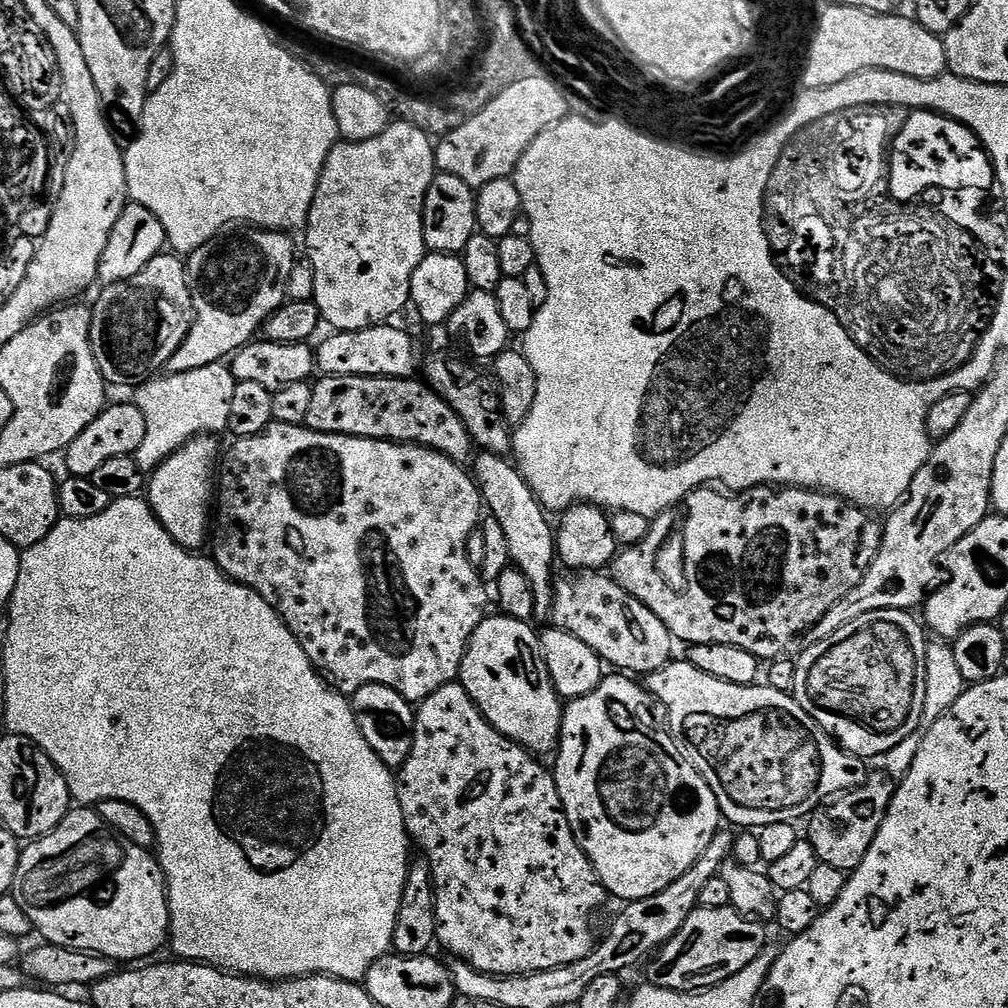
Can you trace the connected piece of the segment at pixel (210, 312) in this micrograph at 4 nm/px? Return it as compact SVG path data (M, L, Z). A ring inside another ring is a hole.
M253 227L244 230L241 236L232 236L229 240L217 238L190 253L186 263L196 315L192 318L190 334L186 334L182 346L178 346L170 358L167 367L169 373L198 370L202 366L227 361L238 349L252 343L264 323L288 300L290 274L298 263L296 244L288 236L291 235L284 230Z

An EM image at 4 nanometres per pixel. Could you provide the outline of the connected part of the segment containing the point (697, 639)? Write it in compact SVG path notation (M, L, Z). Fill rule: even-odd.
M705 486L693 490L682 502L683 508L684 557L681 558L680 564L684 567L684 577L681 578L680 585L677 588L664 581L664 572L660 569L659 564L659 552L663 550L664 543L668 540L668 531L676 524L675 515L677 513L672 510L661 512L659 516L652 520L650 534L646 534L646 538L642 538L642 542L625 547L617 555L610 565L610 575L612 579L618 582L618 586L622 586L622 590L626 590L626 594L638 598L638 602L642 602L642 606L646 606L646 610L650 610L657 616L666 626L666 630L670 630L670 634L679 643L681 640L684 646L691 646L693 644L738 646L742 650L754 654L757 660L761 662L775 661L777 658L783 657L787 653L784 651L795 640L799 641L804 633L809 632L835 604L842 602L842 598L846 598L846 594L850 594L850 590L854 590L858 586L858 582L862 582L862 578L866 578L866 570L870 570L870 562L874 562L874 558L880 549L881 521L879 519L876 521L872 517L875 515L871 511L859 508L851 500L843 500L842 497L834 496L832 493L823 490L797 488L795 486L761 486L743 489L739 494L729 494L727 491L717 490L712 486Z

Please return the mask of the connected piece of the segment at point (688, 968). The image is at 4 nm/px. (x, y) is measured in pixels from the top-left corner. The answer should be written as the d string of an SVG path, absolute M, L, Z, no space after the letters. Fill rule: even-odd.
M697 906L690 914L690 918L686 918L682 930L678 930L678 934L670 938L670 942L655 953L654 959L647 965L647 983L671 992L698 992L726 982L726 978L750 966L750 962L754 962L754 958L758 958L758 954L764 951L769 943L768 932L764 928L767 927L761 921L743 916L731 906L718 910L706 910L703 906Z

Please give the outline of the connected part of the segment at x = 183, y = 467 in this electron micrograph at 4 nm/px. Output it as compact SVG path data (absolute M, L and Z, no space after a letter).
M215 435L196 436L158 465L146 484L146 499L162 526L182 547L200 550L209 543L210 521L214 516L214 485L222 447Z

